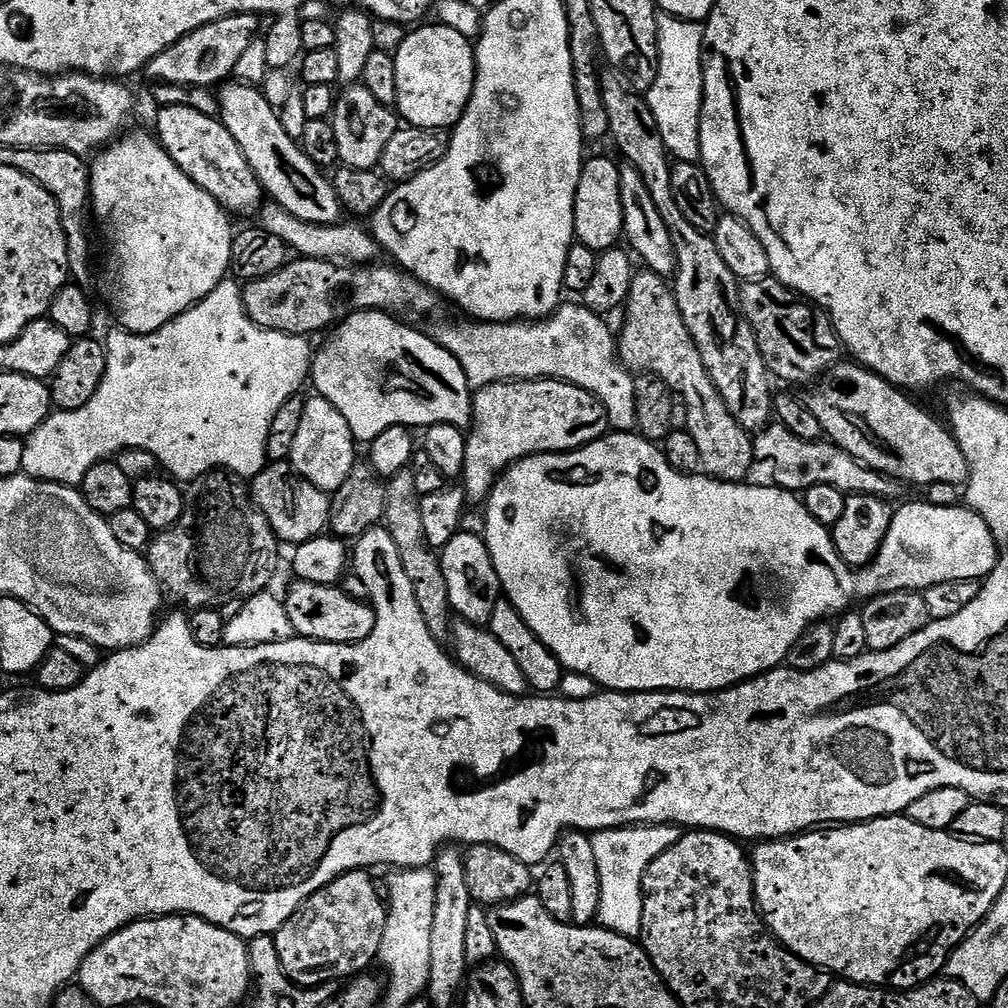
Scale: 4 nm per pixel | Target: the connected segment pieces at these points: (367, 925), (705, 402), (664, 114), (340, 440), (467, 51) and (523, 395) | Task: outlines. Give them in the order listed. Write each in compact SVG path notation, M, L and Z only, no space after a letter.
M367 871L347 872L334 882L330 882L322 890L318 890L304 903L290 919L274 934L277 950L288 972L305 983L315 983L324 980L329 985L340 978L356 978L369 971L371 964L377 963L382 934L386 930L388 910L382 899L382 892L376 889Z
M647 270L637 271L628 295L628 303L622 309L624 325L618 328L618 355L620 363L633 374L647 374L657 376L662 383L667 384L669 389L679 399L684 399L684 408L688 411L688 424L686 431L694 438L700 455L700 467L713 480L726 480L729 482L744 482L749 479L748 471L754 465L754 440L750 432L739 425L727 409L726 402L720 397L719 390L711 381L706 366L703 365L702 357L686 328L686 322L679 312L673 289L669 281L662 276L656 276Z
M659 13L656 17L656 42L659 46L659 70L646 93L646 101L666 151L679 163L695 163L700 154L698 133L705 92L702 66L702 50L706 46L704 28L697 21Z
M317 394L309 395L304 402L302 422L298 425L298 435L294 437L294 450L290 457L296 475L301 480L309 480L323 492L336 493L358 463L356 448L358 444L352 437L346 418L326 398Z
M439 22L416 26L405 35L402 46L396 49L397 94L395 107L405 125L414 128L451 129L462 118L476 85L476 49L473 41Z
M525 380L506 384L491 384L479 389L472 397L472 423L466 436L466 462L464 463L464 475L462 477L464 499L469 505L483 505L488 497L492 495L492 487L495 486L497 480L519 460L525 460L528 456L545 456L547 452L573 452L575 448L584 448L587 444L592 444L595 440L602 439L609 431L609 428L608 415L602 406L602 402L598 402L598 398L594 398L594 394L590 394L578 386L567 384L561 380Z

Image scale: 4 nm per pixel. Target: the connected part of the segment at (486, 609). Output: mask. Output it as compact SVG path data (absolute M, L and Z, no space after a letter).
M461 530L438 557L449 591L451 611L463 621L477 626L487 625L494 614L494 606L502 598L502 589L483 535L476 533L475 536L472 532Z

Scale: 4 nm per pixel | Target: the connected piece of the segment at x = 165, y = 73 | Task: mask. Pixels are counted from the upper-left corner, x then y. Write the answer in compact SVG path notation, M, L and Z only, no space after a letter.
M237 12L235 16L203 24L198 30L186 34L177 44L155 56L148 64L146 75L152 82L179 84L186 88L211 89L213 86L223 85L235 73L243 52L249 49L252 40L261 35L260 20L259 15L251 12Z

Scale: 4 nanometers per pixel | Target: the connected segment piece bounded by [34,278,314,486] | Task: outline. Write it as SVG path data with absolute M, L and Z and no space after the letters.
M232 278L224 279L206 299L198 301L195 308L183 312L178 318L174 318L169 324L162 326L162 330L151 332L145 336L137 336L123 330L116 331L110 333L108 340L106 339L108 349L106 374L102 378L94 398L90 398L90 402L86 402L86 406L82 406L78 410L70 410L69 412L53 411L34 433L34 440L40 443L42 455L61 456L62 459L68 460L68 477L66 477L66 480L69 485L83 485L86 474L95 464L100 464L104 460L112 460L113 457L126 448L137 448L154 454L157 465L163 471L165 468L169 472L167 473L169 477L180 482L191 482L192 472L198 472L201 476L206 476L213 470L223 470L240 478L251 478L264 471L269 463L270 422L274 422L274 414L278 414L278 410L282 410L284 403L301 391L300 387L303 386L304 382L306 384L310 376L314 348L308 345L309 341L305 337L288 336L285 332L271 332L269 328L258 327L246 314L241 285Z

